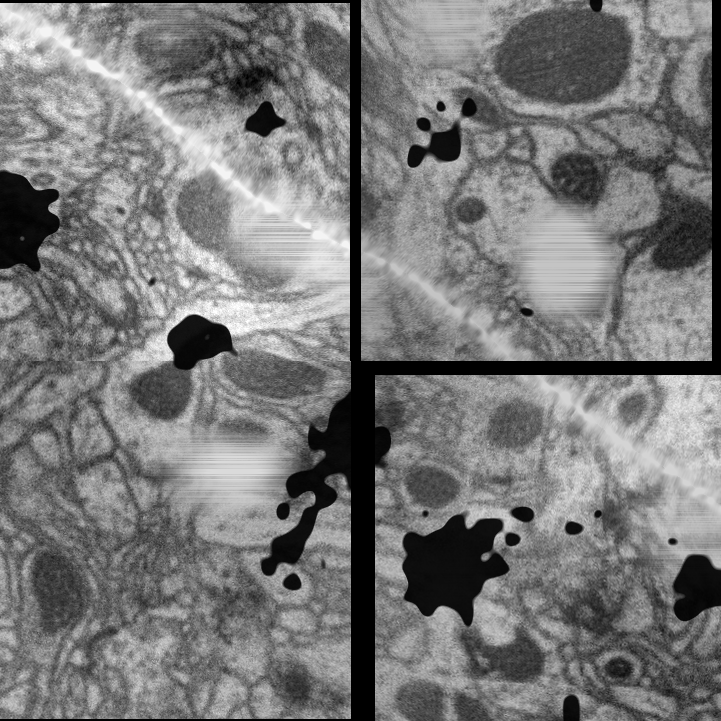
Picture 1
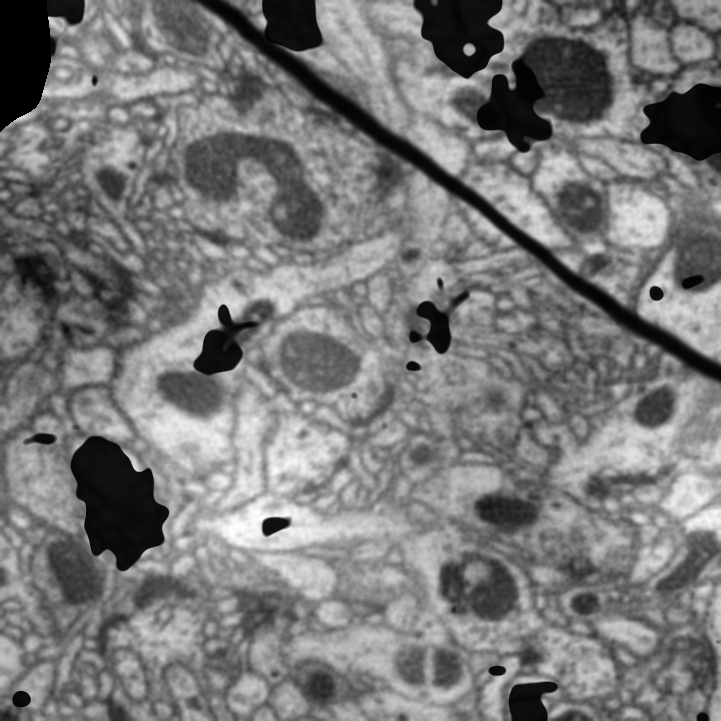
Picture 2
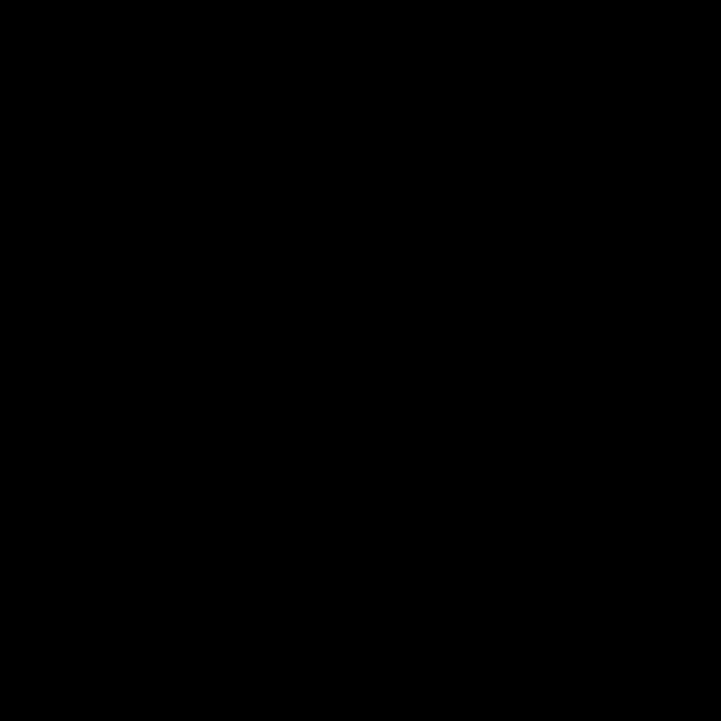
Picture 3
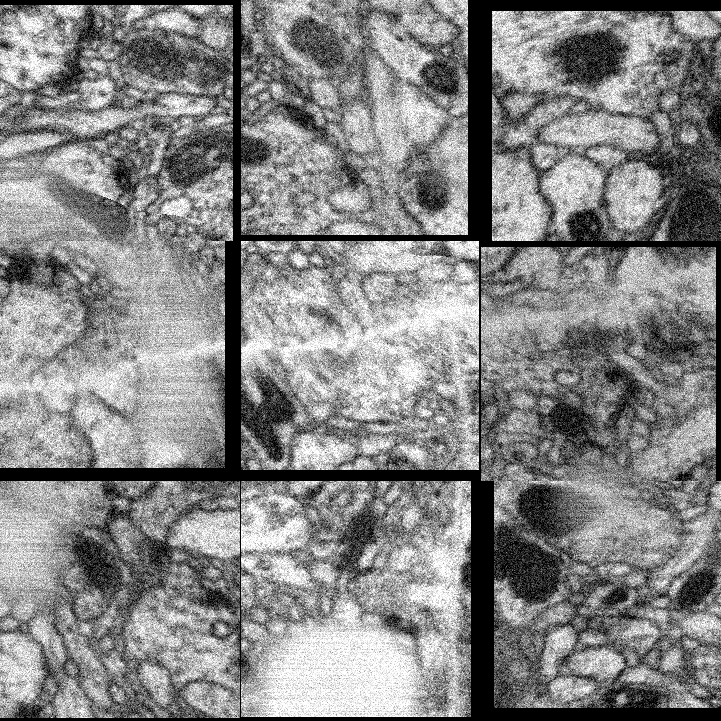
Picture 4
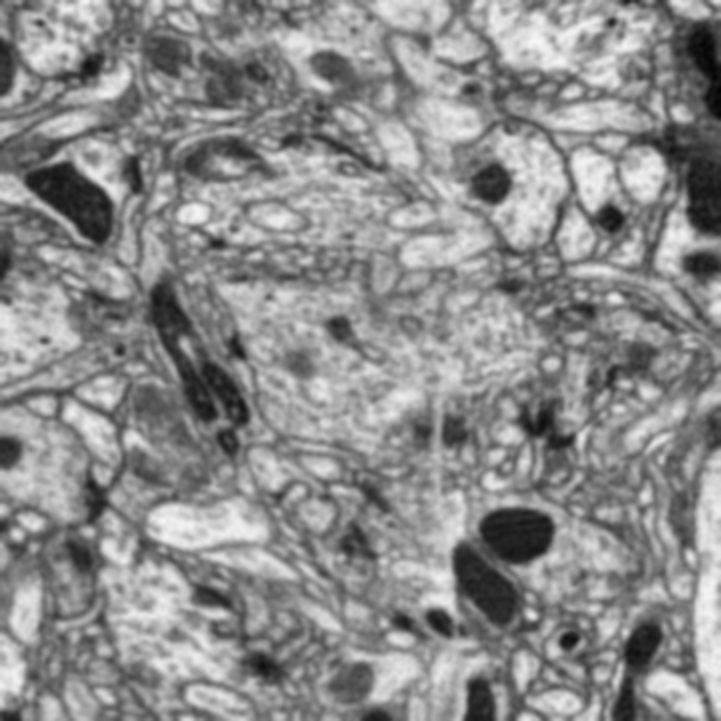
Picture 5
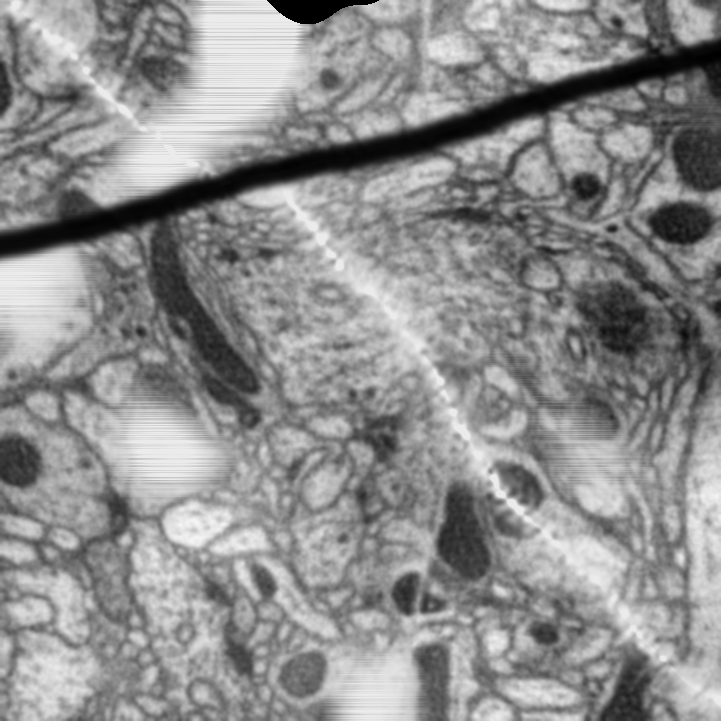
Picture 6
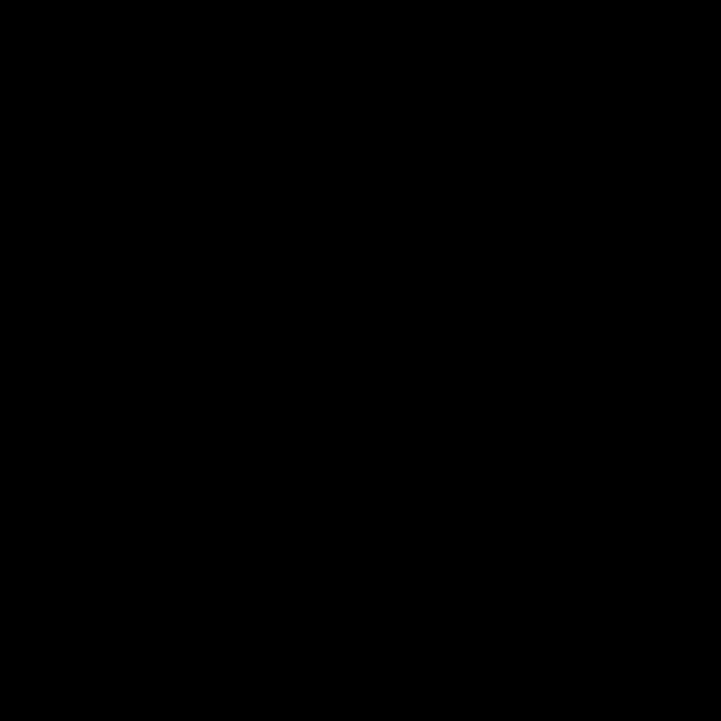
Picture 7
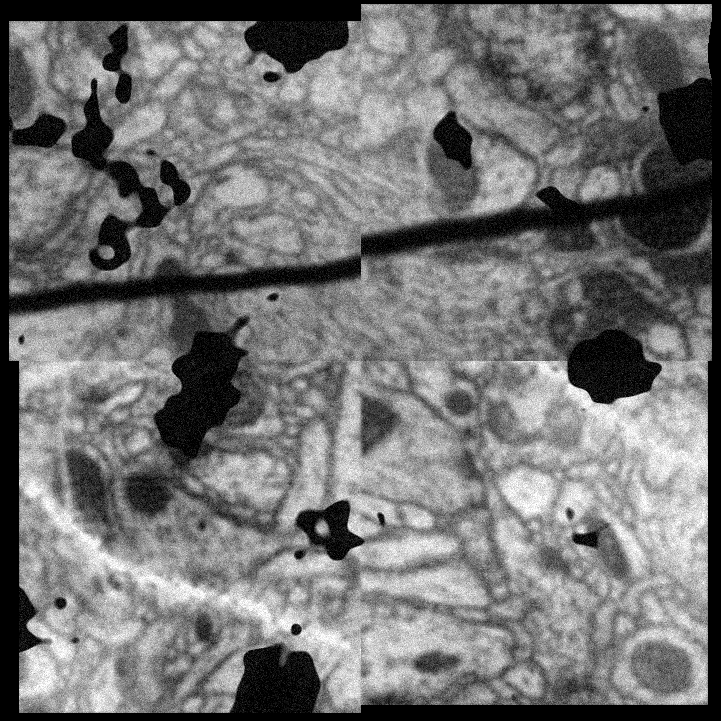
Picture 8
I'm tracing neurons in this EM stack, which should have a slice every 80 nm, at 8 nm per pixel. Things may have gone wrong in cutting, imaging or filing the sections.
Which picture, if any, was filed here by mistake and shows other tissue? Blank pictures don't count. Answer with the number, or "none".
none

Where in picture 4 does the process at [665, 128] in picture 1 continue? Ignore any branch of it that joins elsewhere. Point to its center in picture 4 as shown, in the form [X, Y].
[587, 130]

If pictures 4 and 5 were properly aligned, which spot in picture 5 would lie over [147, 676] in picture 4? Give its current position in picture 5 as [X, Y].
[131, 675]

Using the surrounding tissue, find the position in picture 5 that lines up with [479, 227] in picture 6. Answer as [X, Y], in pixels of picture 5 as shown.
[527, 294]

